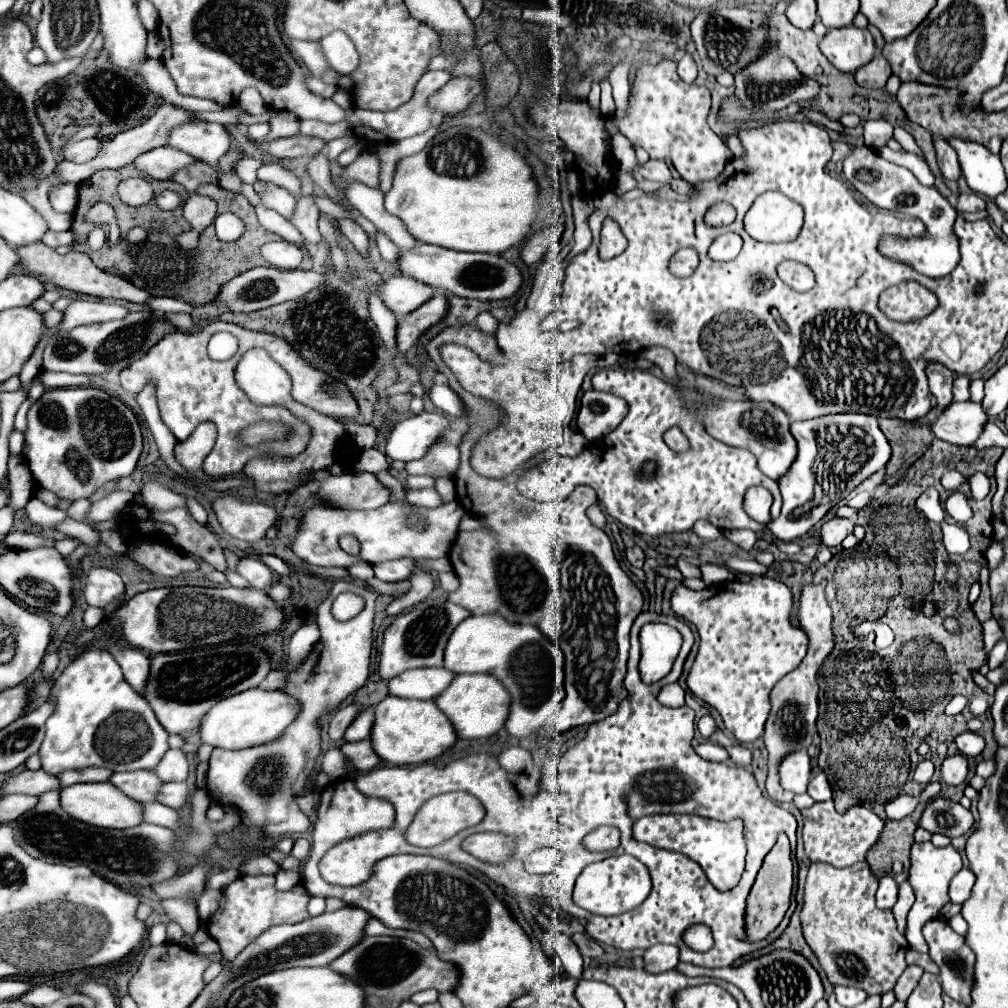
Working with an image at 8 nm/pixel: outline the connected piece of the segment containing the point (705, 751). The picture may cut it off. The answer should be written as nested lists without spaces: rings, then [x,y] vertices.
[[[710,741],[698,744],[694,750],[700,757],[708,761],[722,762],[729,758],[725,748]]]

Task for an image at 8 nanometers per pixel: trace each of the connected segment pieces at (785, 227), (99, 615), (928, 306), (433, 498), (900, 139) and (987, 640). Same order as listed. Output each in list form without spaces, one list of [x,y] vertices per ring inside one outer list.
[[[782,192],[760,194],[744,216],[744,230],[758,242],[792,242],[802,224],[802,206]]]
[[[88,608],[84,612],[84,628],[96,628],[104,620],[104,612],[100,608]]]
[[[902,282],[882,292],[878,306],[888,318],[906,322],[928,316],[938,306],[938,300],[924,286],[918,286],[916,282]]]
[[[430,488],[430,490],[406,490],[406,500],[410,504],[422,506],[422,508],[436,508],[442,504],[442,500],[434,488]]]
[[[894,128],[894,138],[896,138],[896,142],[898,142],[906,152],[914,153],[924,158],[921,149],[916,146],[916,142],[914,142],[914,138],[912,138],[910,132],[906,132],[904,128]]]
[[[992,616],[988,622],[982,623],[984,632],[984,652],[990,654],[990,650],[994,648],[1001,638],[1003,638],[1003,631],[1000,626],[998,626],[998,620]]]

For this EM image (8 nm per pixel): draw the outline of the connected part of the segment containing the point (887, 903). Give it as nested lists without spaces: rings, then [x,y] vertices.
[[[882,876],[880,878],[880,888],[876,892],[878,908],[892,908],[894,900],[896,900],[896,892],[898,892],[898,884],[894,882],[894,878],[892,876]]]

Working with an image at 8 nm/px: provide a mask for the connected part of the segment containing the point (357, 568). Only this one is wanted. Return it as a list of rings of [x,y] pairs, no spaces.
[[[352,564],[352,566],[348,568],[348,572],[350,572],[354,578],[358,578],[358,580],[368,580],[370,576],[374,576],[370,564]]]

